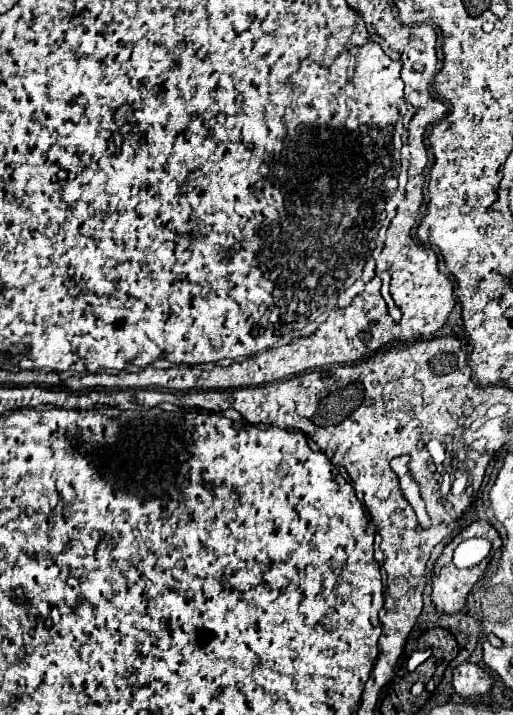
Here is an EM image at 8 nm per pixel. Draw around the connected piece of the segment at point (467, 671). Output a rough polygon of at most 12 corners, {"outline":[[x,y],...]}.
{"outline":[[465,661],[453,669],[463,699],[489,693],[493,679]]}

